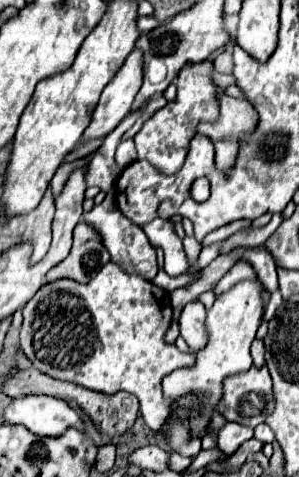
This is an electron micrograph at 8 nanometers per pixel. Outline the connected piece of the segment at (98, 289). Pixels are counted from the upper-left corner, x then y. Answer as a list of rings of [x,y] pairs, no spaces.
[[[109,261],[89,283],[79,283],[75,279],[57,279],[53,283],[45,283],[23,307],[21,349],[35,369],[53,379],[71,381],[101,393],[117,393],[121,389],[133,393],[139,399],[141,415],[149,429],[161,431],[171,409],[171,403],[163,399],[161,379],[163,375],[193,363],[193,353],[181,353],[175,343],[165,341],[171,327],[171,317],[171,305],[159,303],[155,297],[155,285],[151,281],[141,279],[139,275],[129,275]]]

